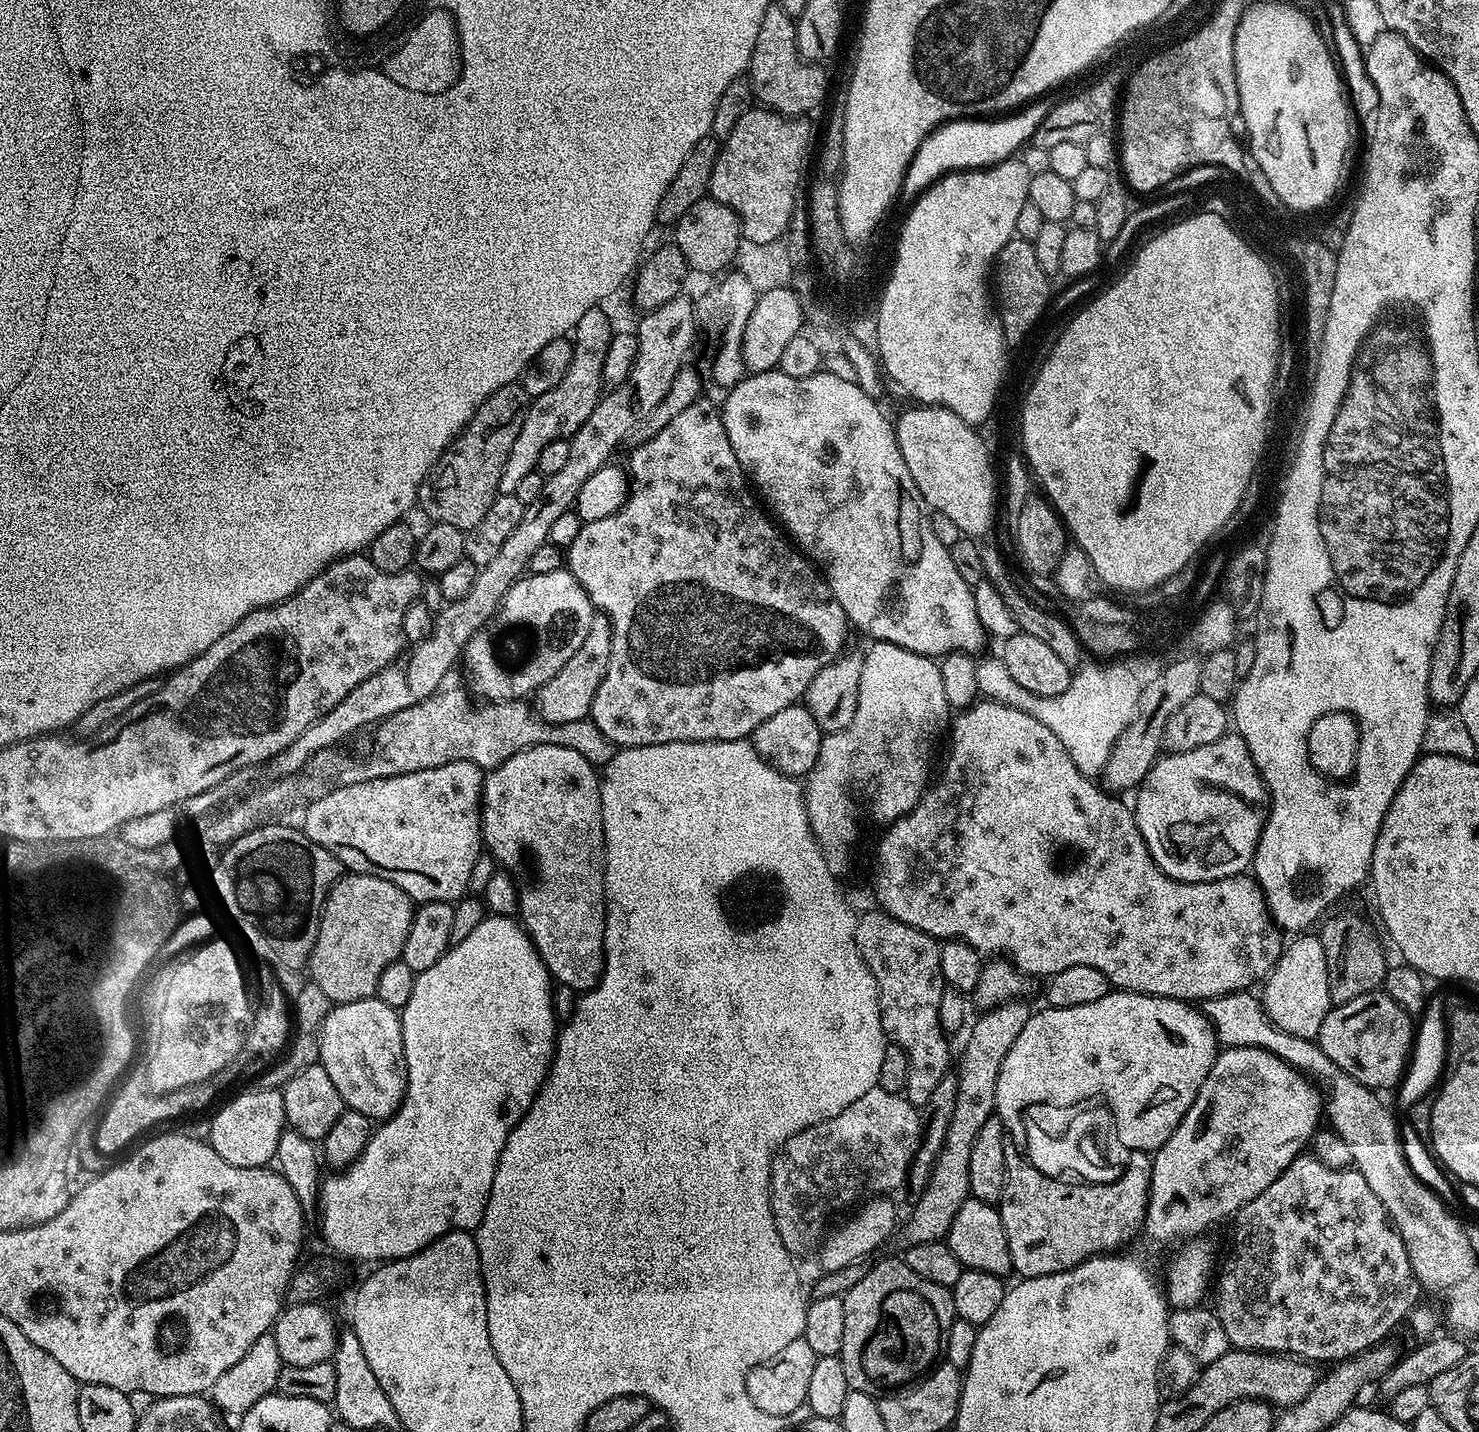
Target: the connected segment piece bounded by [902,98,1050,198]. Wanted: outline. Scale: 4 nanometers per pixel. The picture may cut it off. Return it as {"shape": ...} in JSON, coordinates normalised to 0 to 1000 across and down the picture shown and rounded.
{"shape":[[[706,68],[701,69],[675,82],[650,82],[636,87],[622,100],[611,122],[611,136],[621,138],[623,134],[629,131],[636,123],[642,120],[667,117],[689,107],[697,98],[700,89],[707,82],[710,75],[709,71],[707,71]]]}

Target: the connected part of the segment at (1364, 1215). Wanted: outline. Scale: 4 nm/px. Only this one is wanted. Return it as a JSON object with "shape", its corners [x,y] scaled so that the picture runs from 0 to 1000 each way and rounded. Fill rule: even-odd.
{"shape":[[[889,806],[878,807],[875,809],[875,811],[872,811],[872,814],[870,814],[870,817],[867,817],[865,823],[859,825],[859,828],[856,828],[853,834],[851,834],[851,837],[848,837],[835,847],[835,852],[836,858],[833,860],[833,875],[826,885],[824,883],[824,890],[821,894],[821,905],[822,902],[821,916],[822,920],[826,923],[826,927],[829,929],[829,934],[832,934],[834,942],[873,946],[874,948],[886,951],[893,951],[892,950],[907,951],[934,938],[938,929],[949,924],[951,918],[948,915],[953,918],[959,910],[961,897],[955,890],[955,881],[952,878],[949,866],[945,860],[943,855],[940,853],[938,846],[932,837],[932,834],[929,834],[929,831],[926,830],[926,825],[924,825],[924,823],[918,818],[916,815],[901,816]]]}

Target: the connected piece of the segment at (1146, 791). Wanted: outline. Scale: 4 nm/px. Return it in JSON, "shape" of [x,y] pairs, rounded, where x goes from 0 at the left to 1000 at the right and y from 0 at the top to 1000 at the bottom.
{"shape":[[[829,513],[824,518],[818,518],[818,521],[810,521],[804,525],[785,527],[767,556],[769,580],[780,602],[791,613],[807,617],[838,612],[846,607],[856,572],[857,553],[845,529],[842,518],[837,513]]]}

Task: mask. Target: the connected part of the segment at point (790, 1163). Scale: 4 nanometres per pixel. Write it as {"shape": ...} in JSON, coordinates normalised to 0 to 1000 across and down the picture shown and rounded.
{"shape":[[[593,758],[583,764],[580,770],[572,772],[569,778],[564,778],[564,781],[543,788],[530,797],[522,808],[521,834],[523,856],[526,856],[526,862],[531,873],[538,878],[542,878],[546,874],[551,875],[561,860],[560,854],[563,849],[572,846],[575,841],[581,841],[585,837],[595,837],[603,834],[600,832],[605,830],[611,830],[614,823],[614,816],[619,808],[623,795],[623,777],[611,765],[600,763]]]}

